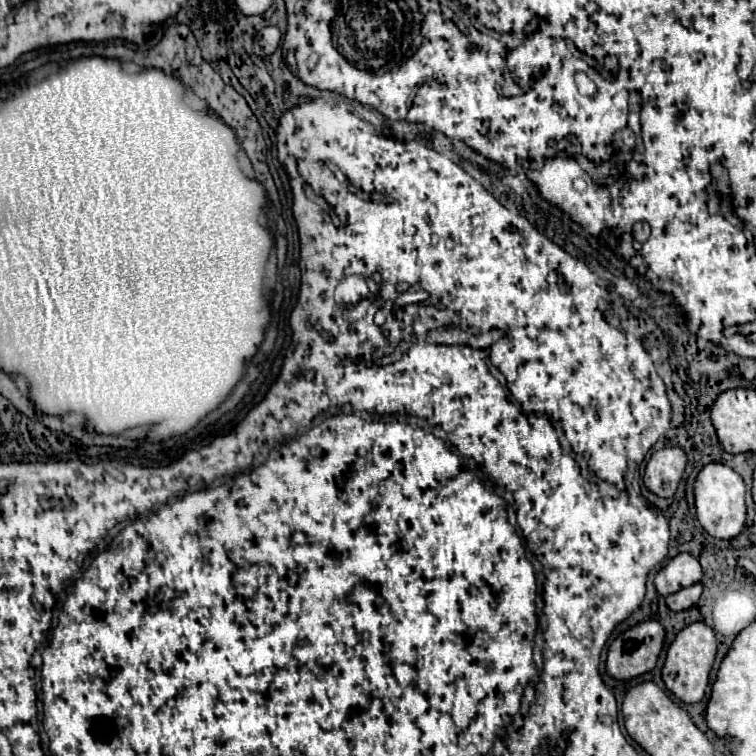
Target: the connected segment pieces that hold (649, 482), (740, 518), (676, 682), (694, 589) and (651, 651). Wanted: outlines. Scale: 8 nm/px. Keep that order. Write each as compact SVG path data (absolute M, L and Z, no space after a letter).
M666 447L652 453L644 483L658 497L672 497L686 469L686 453L680 447Z
M710 463L706 465L694 483L694 497L696 497L696 515L700 525L716 539L736 539L746 529L746 497L744 497L744 481L742 477L722 465Z
M692 623L688 627L684 627L676 635L676 639L672 641L672 645L668 649L668 657L666 657L666 663L664 663L664 669L662 669L664 685L680 701L684 701L684 703L698 703L704 697L704 693L706 693L716 653L718 653L718 641L716 641L714 631L708 625Z
M696 583L696 585L680 589L678 593L668 595L666 605L668 605L670 611L686 611L686 609L690 609L690 607L694 607L698 603L700 595L702 595L702 585Z
M644 621L624 631L608 649L608 675L620 681L652 671L658 663L666 639L660 621Z

